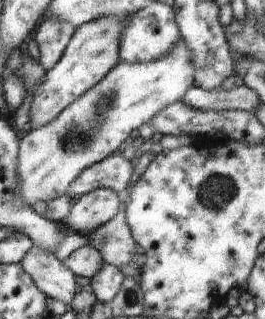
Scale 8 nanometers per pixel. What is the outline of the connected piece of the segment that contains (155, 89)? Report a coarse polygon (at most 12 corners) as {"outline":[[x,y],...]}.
{"outline":[[183,39],[24,133],[18,190],[65,194],[193,83]]}

